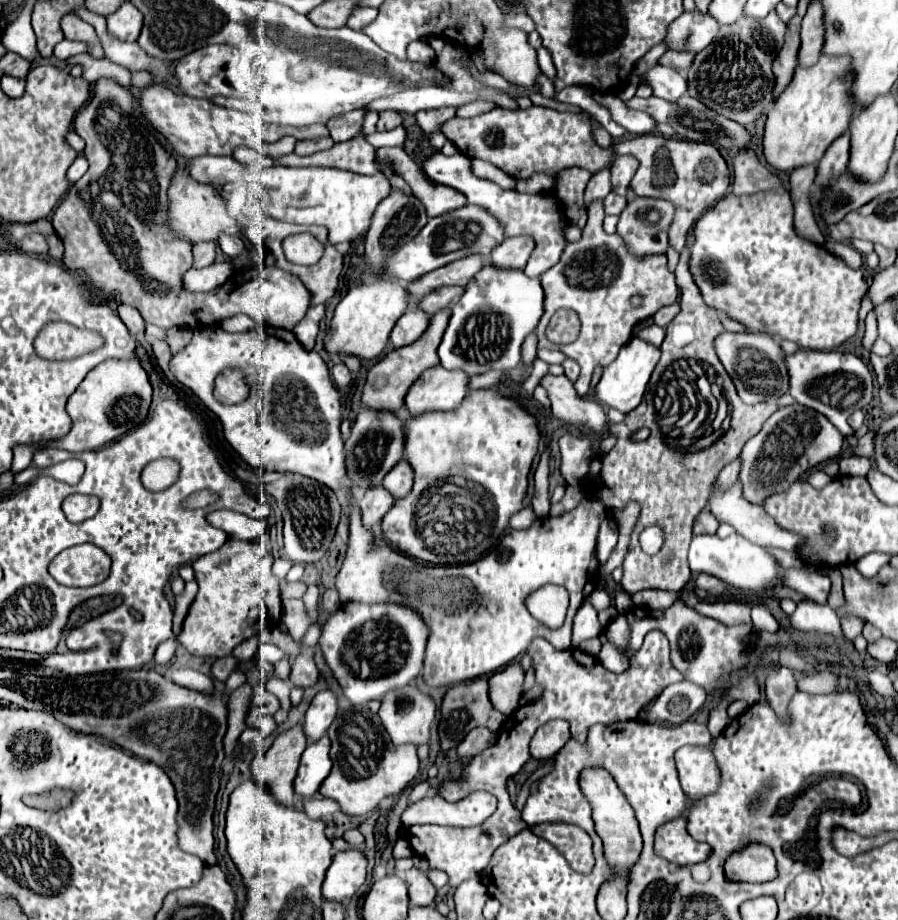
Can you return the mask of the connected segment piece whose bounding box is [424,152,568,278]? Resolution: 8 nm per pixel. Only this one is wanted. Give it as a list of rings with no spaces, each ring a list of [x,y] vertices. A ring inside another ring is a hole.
[[[442,152],[430,156],[424,162],[424,172],[436,184],[446,184],[446,186],[460,190],[468,198],[468,204],[478,204],[480,208],[488,210],[488,214],[492,214],[504,230],[514,230],[514,234],[518,236],[534,238],[536,246],[524,268],[524,274],[528,274],[530,278],[540,278],[546,270],[550,270],[552,266],[560,262],[560,256],[568,244],[564,236],[564,228],[568,226],[568,216],[566,216],[566,208],[562,206],[560,198],[554,192],[524,194],[518,190],[504,190],[492,180],[474,176],[470,168],[470,160],[464,158],[464,154],[460,152],[454,156],[444,156]]]

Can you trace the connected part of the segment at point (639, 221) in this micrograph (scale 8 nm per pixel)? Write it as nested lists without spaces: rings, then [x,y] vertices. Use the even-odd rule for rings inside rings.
[[[632,198],[620,214],[618,234],[626,242],[626,250],[636,258],[646,258],[652,254],[666,254],[668,248],[668,228],[674,220],[674,206],[664,198]]]

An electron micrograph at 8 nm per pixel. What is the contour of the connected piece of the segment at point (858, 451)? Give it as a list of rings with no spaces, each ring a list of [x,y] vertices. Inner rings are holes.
[[[868,432],[866,436],[862,436],[860,440],[858,440],[858,446],[852,450],[856,456],[872,456],[872,450],[874,450],[874,436],[876,436],[876,432]]]

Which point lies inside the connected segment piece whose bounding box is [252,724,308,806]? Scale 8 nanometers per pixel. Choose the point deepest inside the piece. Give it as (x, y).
(278, 770)

